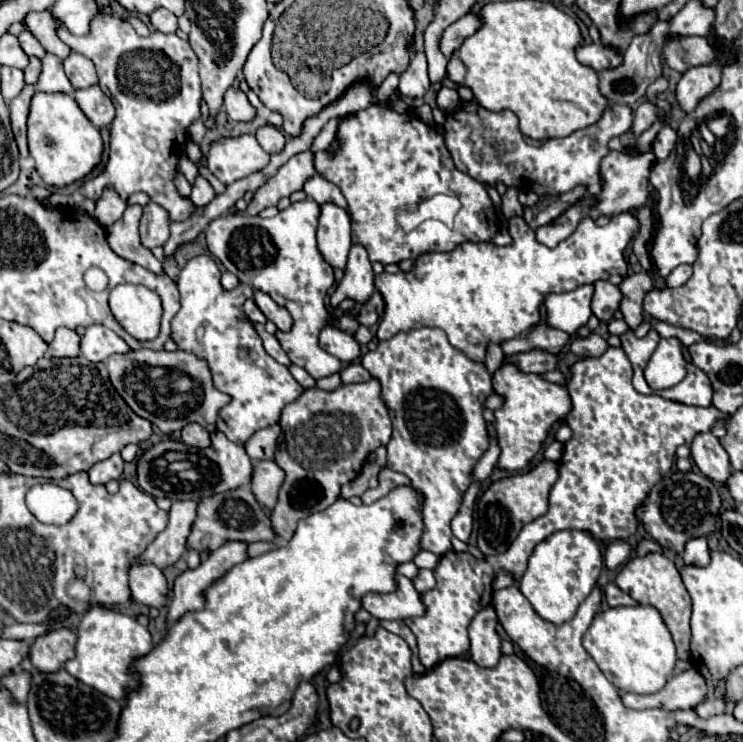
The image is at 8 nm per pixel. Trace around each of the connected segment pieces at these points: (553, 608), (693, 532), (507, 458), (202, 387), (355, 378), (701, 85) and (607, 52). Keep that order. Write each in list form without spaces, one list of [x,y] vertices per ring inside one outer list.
[[[571,529],[555,531],[533,549],[519,589],[545,621],[565,623],[575,615],[577,607],[593,591],[601,575],[601,567],[603,559],[599,553],[599,543],[589,533]]]
[[[673,471],[667,473],[643,499],[637,507],[635,515],[645,527],[645,531],[663,547],[673,553],[683,553],[685,541],[693,537],[705,537],[713,533],[717,515],[721,511],[721,499],[717,487],[705,475],[697,475],[693,471]]]
[[[505,363],[493,375],[493,391],[505,397],[503,407],[495,411],[497,437],[501,447],[497,467],[509,469],[509,471],[521,471],[527,467],[533,455],[541,449],[551,425],[569,413],[571,409],[569,393],[563,385],[543,381],[541,375],[535,375],[535,373],[529,373],[529,375],[519,373],[515,365],[505,365]]]
[[[139,349],[123,355],[111,355],[105,361],[109,377],[125,403],[143,419],[157,425],[163,433],[181,431],[187,423],[199,423],[207,431],[215,431],[217,413],[229,403],[229,395],[217,391],[211,381],[207,363],[185,351],[151,351]]]
[[[351,363],[341,371],[343,383],[365,383],[369,379],[371,379],[371,375],[369,375],[369,371],[365,371],[365,367],[361,367],[361,363]]]
[[[703,65],[703,67],[693,67],[683,73],[681,81],[677,83],[677,103],[681,111],[691,113],[699,105],[701,99],[709,97],[715,89],[717,83],[721,81],[721,65]]]
[[[581,43],[577,47],[577,59],[583,65],[593,67],[595,71],[607,69],[607,67],[617,67],[623,61],[623,55],[617,47],[613,45],[595,45],[595,43]]]

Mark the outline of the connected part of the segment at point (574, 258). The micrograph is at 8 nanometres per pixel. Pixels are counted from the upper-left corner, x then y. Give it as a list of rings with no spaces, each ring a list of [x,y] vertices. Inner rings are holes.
[[[627,211],[613,215],[611,221],[603,227],[595,225],[593,219],[583,219],[571,237],[561,241],[555,249],[549,249],[535,241],[535,231],[531,231],[525,221],[515,215],[511,217],[511,237],[513,245],[499,247],[491,241],[483,243],[463,243],[461,247],[449,253],[425,253],[419,255],[413,263],[411,271],[399,271],[395,275],[381,273],[375,275],[375,287],[383,295],[385,313],[379,323],[377,339],[387,341],[399,331],[411,331],[421,327],[439,327],[447,333],[449,343],[465,353],[473,361],[485,361],[487,343],[503,343],[507,339],[519,337],[537,325],[535,315],[539,311],[541,301],[545,301],[551,293],[573,291],[583,283],[595,283],[599,279],[607,279],[611,275],[627,275],[627,261],[623,257],[625,247],[639,231],[639,219]]]

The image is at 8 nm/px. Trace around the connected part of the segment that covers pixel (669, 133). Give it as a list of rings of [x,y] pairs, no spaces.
[[[665,125],[665,127],[661,129],[661,133],[659,133],[659,135],[655,137],[655,141],[653,141],[653,153],[655,153],[655,157],[657,157],[659,161],[667,159],[669,153],[675,149],[675,141],[677,141],[677,133],[675,133],[669,125]]]

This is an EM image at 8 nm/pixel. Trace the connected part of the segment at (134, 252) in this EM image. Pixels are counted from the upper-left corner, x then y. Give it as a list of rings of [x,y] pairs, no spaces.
[[[129,205],[123,217],[111,227],[107,227],[107,241],[119,257],[133,261],[153,273],[163,273],[161,261],[157,261],[153,253],[141,243],[139,219],[141,219],[141,207]]]

